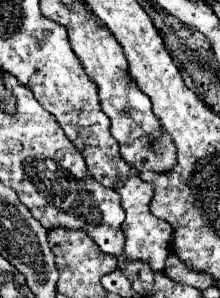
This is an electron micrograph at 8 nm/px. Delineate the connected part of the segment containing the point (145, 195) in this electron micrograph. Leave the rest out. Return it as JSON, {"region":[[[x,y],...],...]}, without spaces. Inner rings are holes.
{"region":[[[131,170],[131,174],[127,176],[127,180],[123,184],[115,186],[115,192],[121,196],[121,206],[127,214],[125,222],[121,224],[121,230],[125,234],[125,256],[127,260],[139,260],[151,266],[151,270],[155,272],[163,272],[165,270],[165,260],[169,254],[169,244],[171,244],[171,234],[173,228],[159,220],[157,216],[151,214],[151,196],[155,196],[155,186],[151,182],[145,182],[139,178],[137,170]]]}

